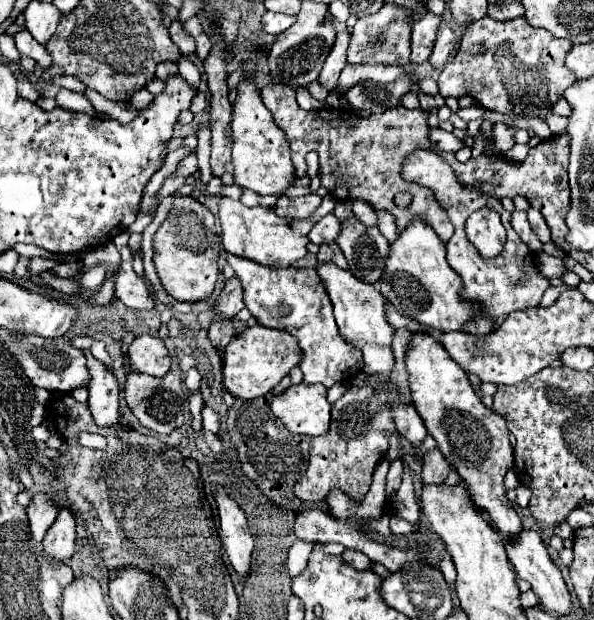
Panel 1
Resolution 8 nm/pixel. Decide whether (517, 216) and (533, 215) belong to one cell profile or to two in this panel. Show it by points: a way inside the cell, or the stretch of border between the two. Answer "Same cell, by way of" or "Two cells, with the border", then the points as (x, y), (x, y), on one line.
Two cells, with the border (527, 212), (528, 221), (530, 222), (530, 225), (532, 226), (534, 233), (536, 233), (538, 239), (540, 239), (540, 241), (543, 244)

